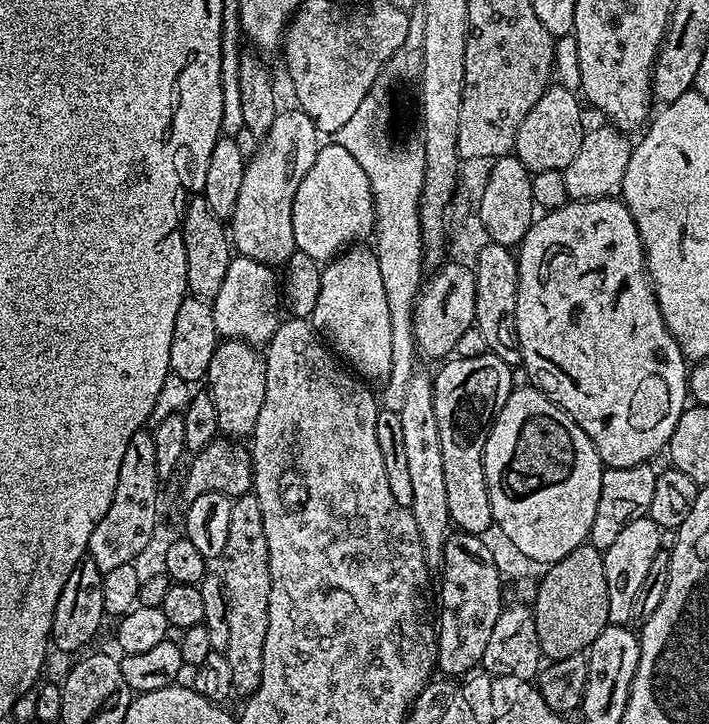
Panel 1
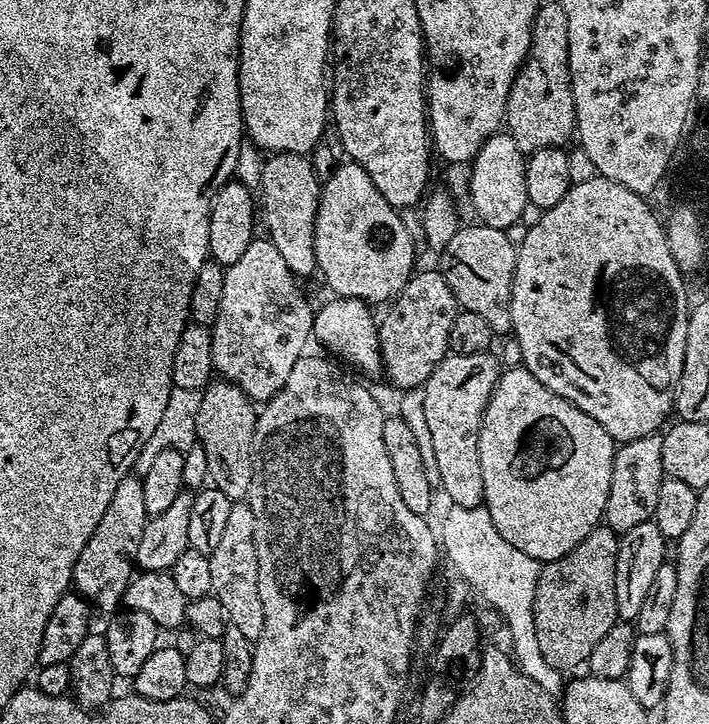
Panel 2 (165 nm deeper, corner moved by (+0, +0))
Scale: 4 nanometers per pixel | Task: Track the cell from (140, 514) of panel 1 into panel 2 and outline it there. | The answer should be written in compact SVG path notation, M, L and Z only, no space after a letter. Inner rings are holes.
M129 474L118 482L114 495L110 498L110 506L106 506L106 514L102 514L102 522L90 534L90 542L82 546L82 554L78 554L78 562L74 562L72 588L79 592L93 609L112 614L121 607L123 594L130 583L136 568L138 542L142 542L142 530L146 530L148 515L142 495L144 481L135 474Z

